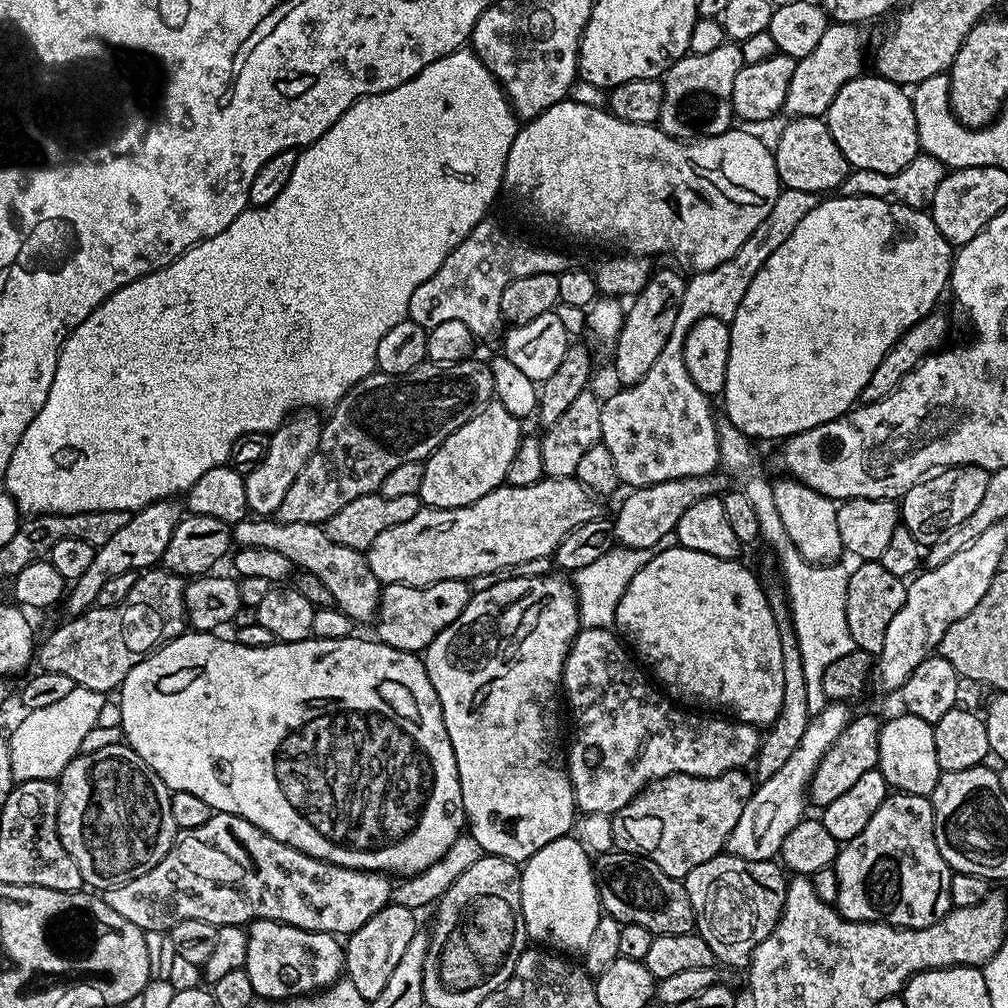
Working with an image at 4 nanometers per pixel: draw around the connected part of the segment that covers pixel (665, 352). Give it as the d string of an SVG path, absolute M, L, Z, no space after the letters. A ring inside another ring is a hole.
M784 188L774 198L774 206L770 214L766 214L762 226L742 242L738 254L734 258L726 258L722 266L714 266L714 270L692 272L687 277L682 294L682 306L678 306L678 318L674 318L674 330L662 346L662 354L654 361L654 366L636 384L621 387L621 392L605 399L600 406L602 414L602 430L600 439L614 457L614 467L618 469L621 485L629 489L654 486L658 482L670 482L678 478L691 476L710 476L717 471L720 464L718 450L718 417L712 413L713 401L686 374L686 358L684 343L686 334L702 318L718 318L731 322L734 314L738 314L738 306L742 306L742 298L746 290L750 290L750 282L758 270L794 234L794 226L814 210L818 203L815 192Z

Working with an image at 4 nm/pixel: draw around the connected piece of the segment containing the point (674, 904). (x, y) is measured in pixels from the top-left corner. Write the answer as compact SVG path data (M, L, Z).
M611 850L594 860L596 885L600 891L600 906L607 915L621 924L646 926L653 936L686 934L696 927L696 915L692 912L690 898L681 881L670 878L654 862L645 856Z

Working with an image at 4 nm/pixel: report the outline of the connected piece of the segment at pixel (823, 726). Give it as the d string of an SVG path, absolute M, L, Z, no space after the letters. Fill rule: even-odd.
M844 702L825 703L824 709L815 713L809 720L806 726L806 734L802 734L802 742L798 742L798 747L794 749L794 754L790 754L790 758L783 764L782 770L778 770L778 774L774 774L774 778L766 778L753 787L752 797L746 802L737 824L734 825L734 830L730 830L730 838L726 845L727 855L746 858L747 860L771 860L779 857L782 842L786 842L786 834L790 834L790 830L794 830L794 826L798 826L798 822L805 819L804 800L806 804L808 785L812 782L812 775L818 770L826 750L830 750L833 742L845 732L848 724L854 719L854 712L851 712L848 708L851 707Z

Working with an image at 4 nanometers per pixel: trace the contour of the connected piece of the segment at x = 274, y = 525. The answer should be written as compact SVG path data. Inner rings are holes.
M245 518L232 528L232 538L240 546L278 550L278 554L286 554L289 565L322 578L330 594L334 594L336 607L343 610L353 622L360 625L367 620L368 623L375 621L382 585L378 578L374 578L367 555L350 546L338 546L338 542L330 542L321 525L282 522L275 518Z

